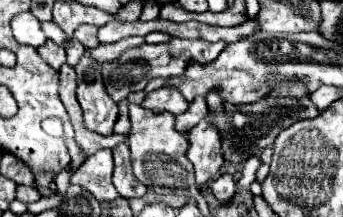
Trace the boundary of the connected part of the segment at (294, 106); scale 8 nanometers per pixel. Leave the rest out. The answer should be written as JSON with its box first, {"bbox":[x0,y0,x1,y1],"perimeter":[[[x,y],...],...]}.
{"bbox":[210,96,318,164],"perimeter":[[[302,96],[302,98],[268,98],[268,100],[260,100],[256,104],[248,104],[248,114],[240,110],[240,106],[226,102],[224,104],[224,112],[222,114],[212,114],[210,122],[218,128],[220,136],[222,136],[222,154],[224,160],[230,164],[240,164],[246,162],[250,156],[262,152],[264,148],[270,148],[276,140],[276,136],[280,134],[280,130],[292,126],[298,120],[304,118],[314,118],[318,116],[318,108],[314,106],[314,102],[310,100],[310,96]]]}

